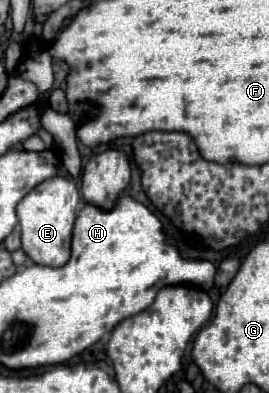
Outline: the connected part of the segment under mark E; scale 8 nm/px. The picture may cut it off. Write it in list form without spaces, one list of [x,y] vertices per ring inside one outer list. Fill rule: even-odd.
[[[51,177],[39,183],[31,193],[27,193],[17,205],[17,219],[21,225],[23,251],[33,263],[59,267],[67,263],[71,255],[71,229],[75,223],[75,211],[81,197],[77,187],[65,177]]]

